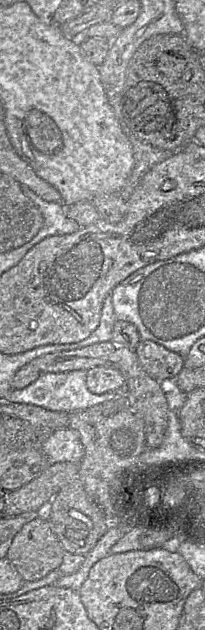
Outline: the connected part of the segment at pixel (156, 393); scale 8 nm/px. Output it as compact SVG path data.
M112 341L95 343L80 349L49 353L28 363L41 373L62 373L75 370L87 371L104 366L116 369L124 377L123 392L128 399L128 408L137 414L145 424L146 448L154 449L161 445L167 429L169 405L160 382L152 379L142 368L134 350L118 346Z

